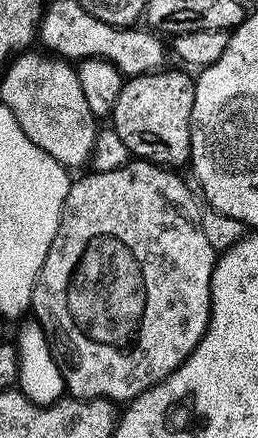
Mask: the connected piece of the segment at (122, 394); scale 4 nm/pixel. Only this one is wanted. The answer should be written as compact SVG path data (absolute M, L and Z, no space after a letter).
M130 160L122 168L114 168L110 172L88 172L85 178L68 186L58 220L58 232L34 280L30 310L36 313L33 314L35 321L49 334L53 347L63 359L60 371L64 374L64 389L73 398L106 398L109 402L127 404L173 374L188 359L190 352L194 352L206 332L212 311L210 280L216 267L218 251L212 247L210 240L206 240L206 232L202 232L202 206L197 195L194 190L192 195L191 188L176 174L179 173L175 169L156 166L153 162Z

